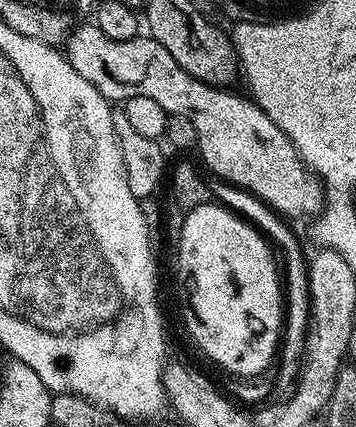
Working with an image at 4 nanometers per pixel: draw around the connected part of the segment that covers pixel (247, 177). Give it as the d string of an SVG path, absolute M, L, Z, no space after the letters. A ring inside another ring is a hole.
M79 24L67 37L65 57L79 75L109 100L150 96L165 108L167 115L186 116L197 128L197 154L203 157L202 165L224 178L224 183L254 194L284 219L310 219L324 209L325 187L319 175L307 169L289 136L269 120L267 113L246 93L234 94L234 89L210 86L197 80L197 76L189 76L155 38L109 40L101 28Z

